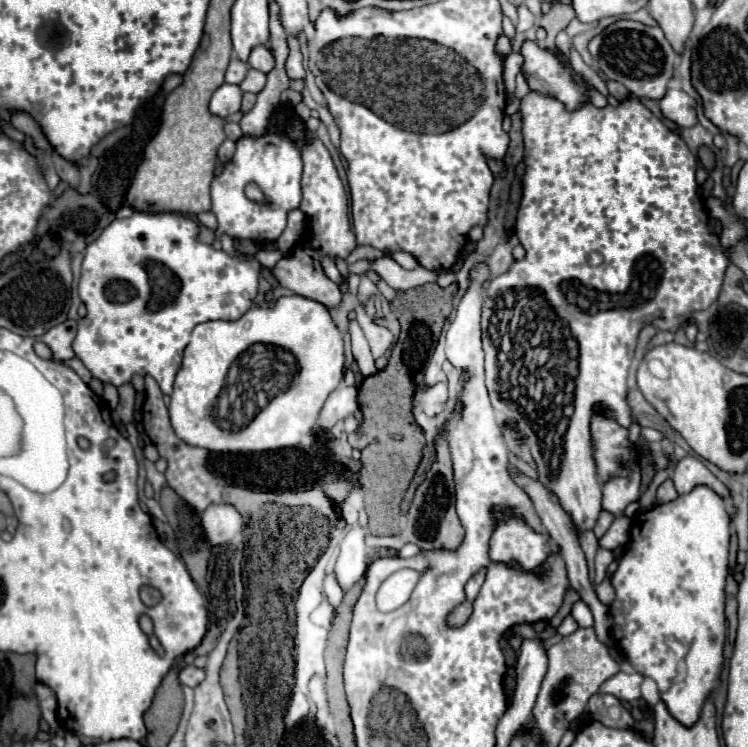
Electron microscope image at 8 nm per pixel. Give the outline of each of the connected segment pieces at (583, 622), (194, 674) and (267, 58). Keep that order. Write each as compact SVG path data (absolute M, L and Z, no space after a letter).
M578 600L578 602L572 606L572 616L576 618L578 626L582 626L582 628L590 628L590 626L594 624L592 612L590 612L590 608L588 608L582 600Z
M186 666L180 672L180 684L182 686L198 686L204 680L204 670L194 668L194 666Z
M256 46L248 58L248 64L264 74L268 74L272 68L274 68L274 58L268 50L268 46Z

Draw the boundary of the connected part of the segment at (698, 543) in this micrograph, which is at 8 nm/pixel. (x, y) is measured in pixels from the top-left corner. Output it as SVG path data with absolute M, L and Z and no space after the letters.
M698 486L690 494L678 496L668 504L636 514L632 518L630 536L630 546L612 576L616 590L614 606L610 606L614 618L612 634L632 668L658 684L660 698L670 714L684 726L692 726L698 720L710 690L718 686L722 668L722 648L726 638L724 584L728 576L730 544L730 518L724 510L724 500L710 488Z

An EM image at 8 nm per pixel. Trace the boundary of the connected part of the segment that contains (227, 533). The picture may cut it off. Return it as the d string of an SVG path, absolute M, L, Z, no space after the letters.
M212 504L202 514L202 528L212 546L230 542L242 530L242 518L228 504Z

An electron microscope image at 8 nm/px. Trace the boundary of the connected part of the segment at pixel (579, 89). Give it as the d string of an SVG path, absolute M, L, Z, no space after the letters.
M526 40L526 42L522 42L520 54L524 56L522 74L526 76L526 82L528 82L528 86L530 86L532 92L540 92L540 94L544 94L544 96L548 96L548 98L560 100L560 102L566 106L566 110L570 110L570 112L574 112L574 110L578 110L578 108L582 108L584 104L590 102L590 98L586 96L586 92L588 92L590 86L588 86L588 84L584 82L584 78L570 66L570 62L568 62L566 58L562 58L562 54L560 54L558 50L550 52L550 50L546 50L544 46Z

